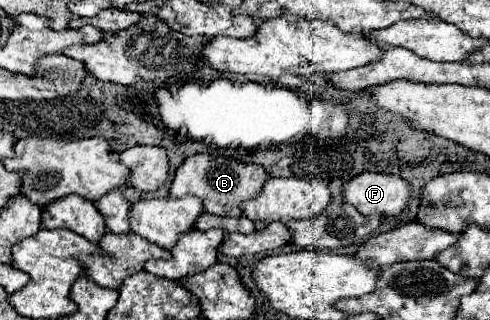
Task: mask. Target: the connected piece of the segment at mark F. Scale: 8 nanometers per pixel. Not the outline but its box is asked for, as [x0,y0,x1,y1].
[342,172,412,216]

